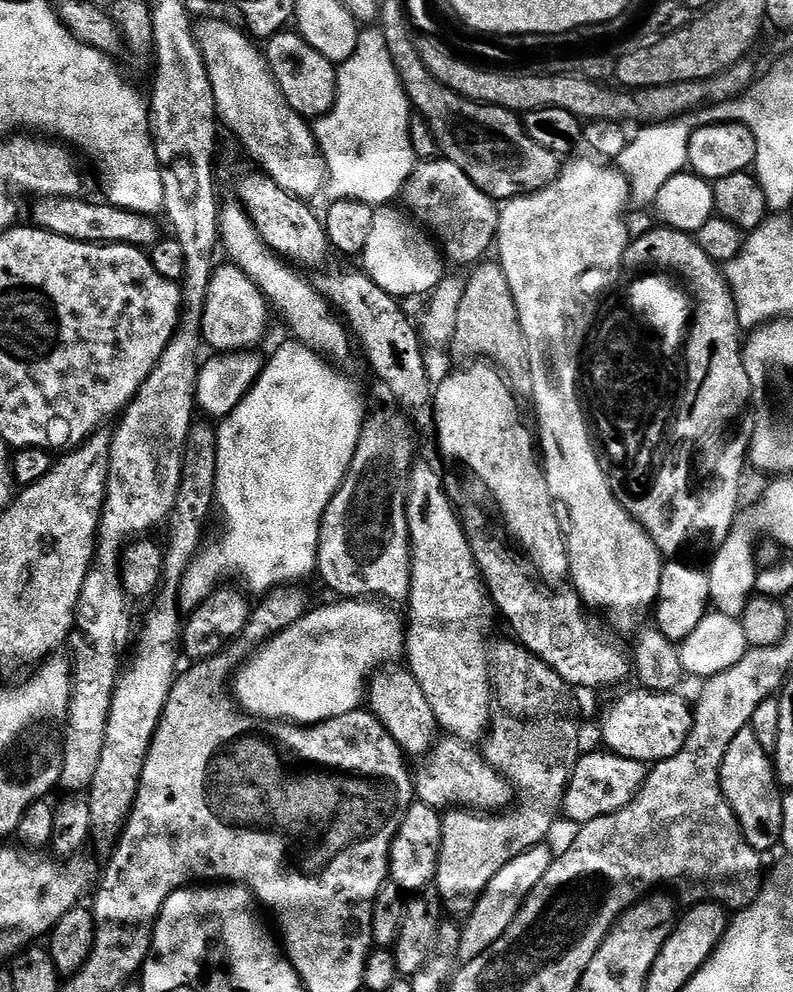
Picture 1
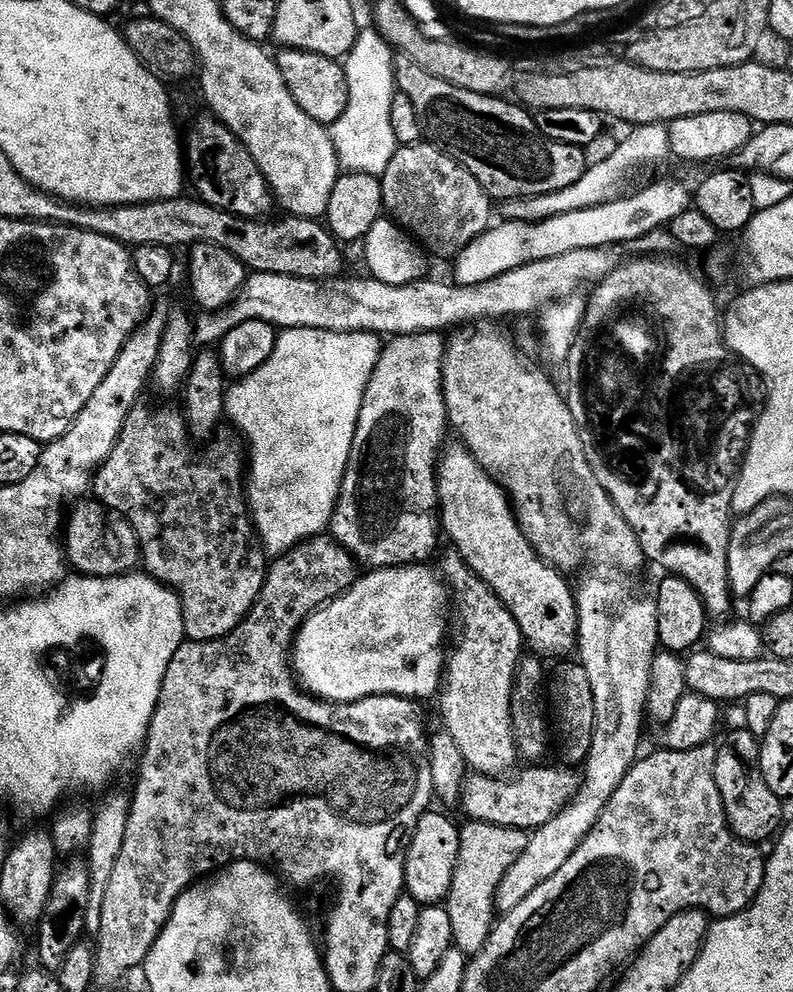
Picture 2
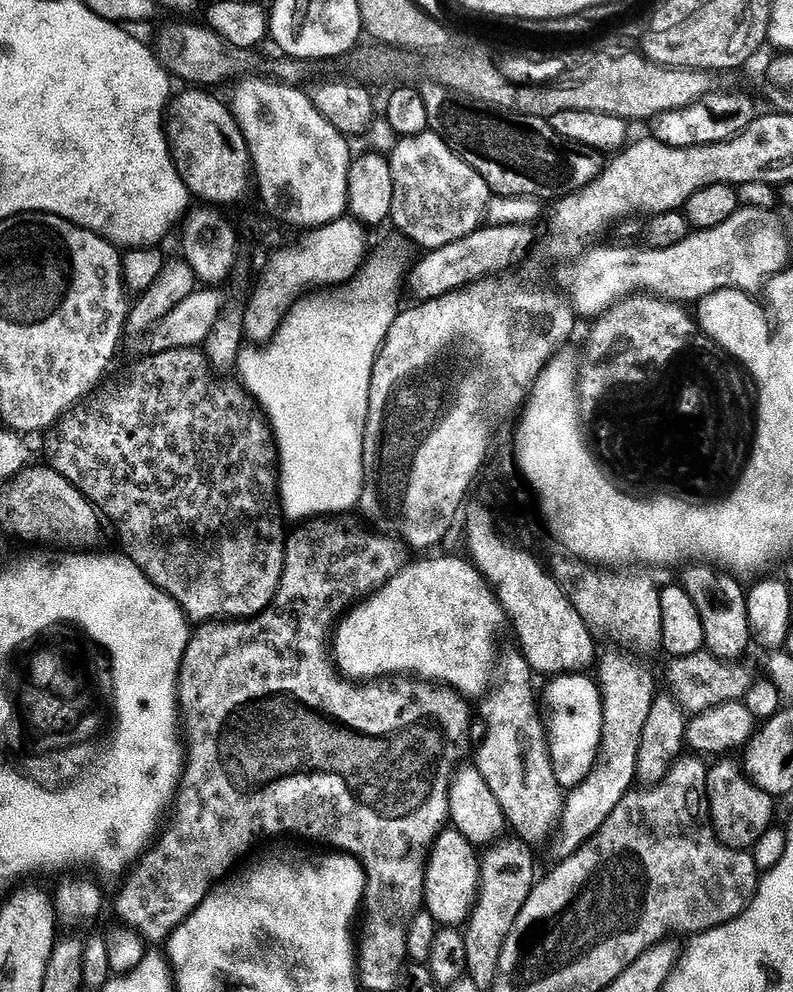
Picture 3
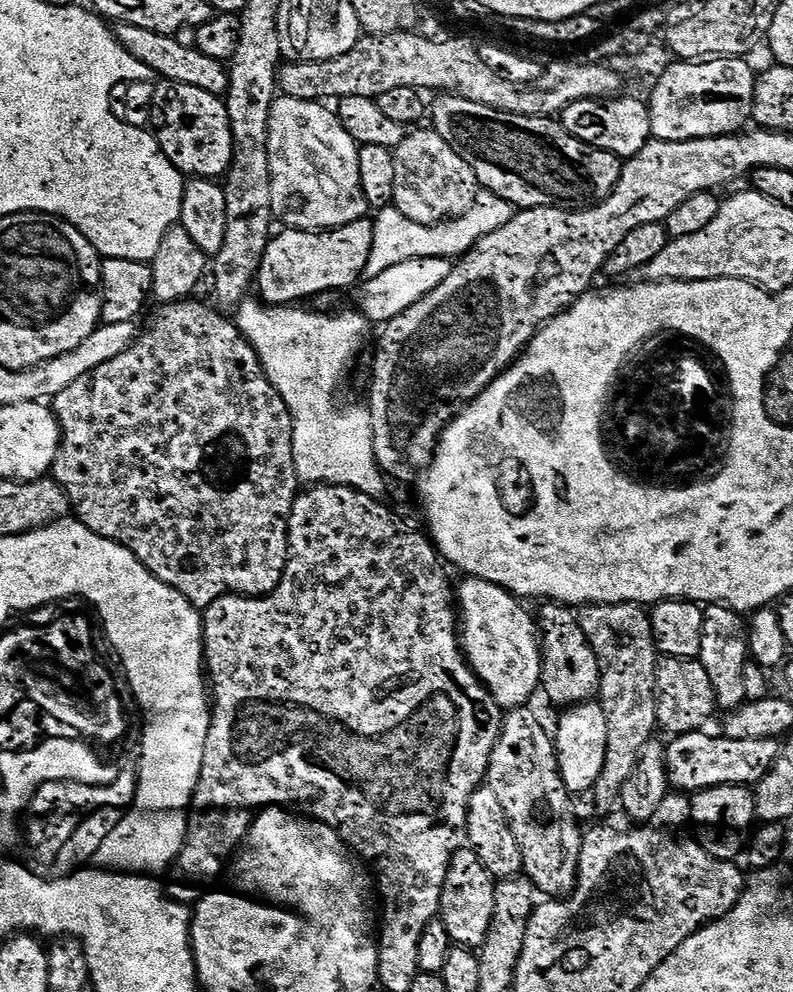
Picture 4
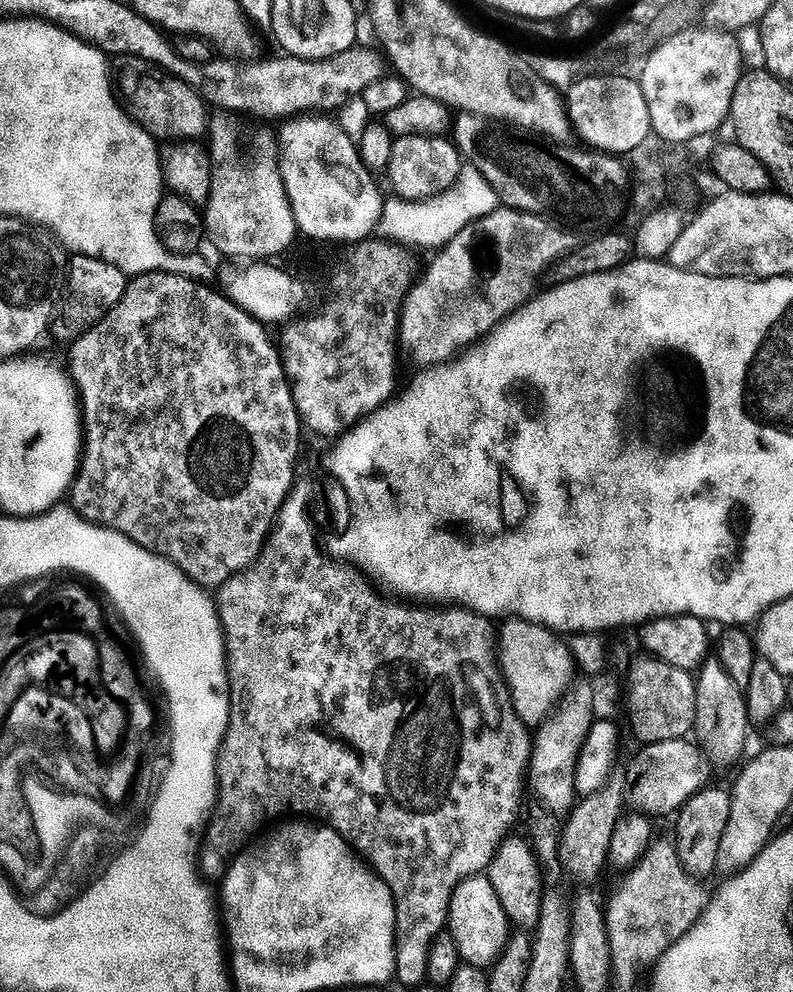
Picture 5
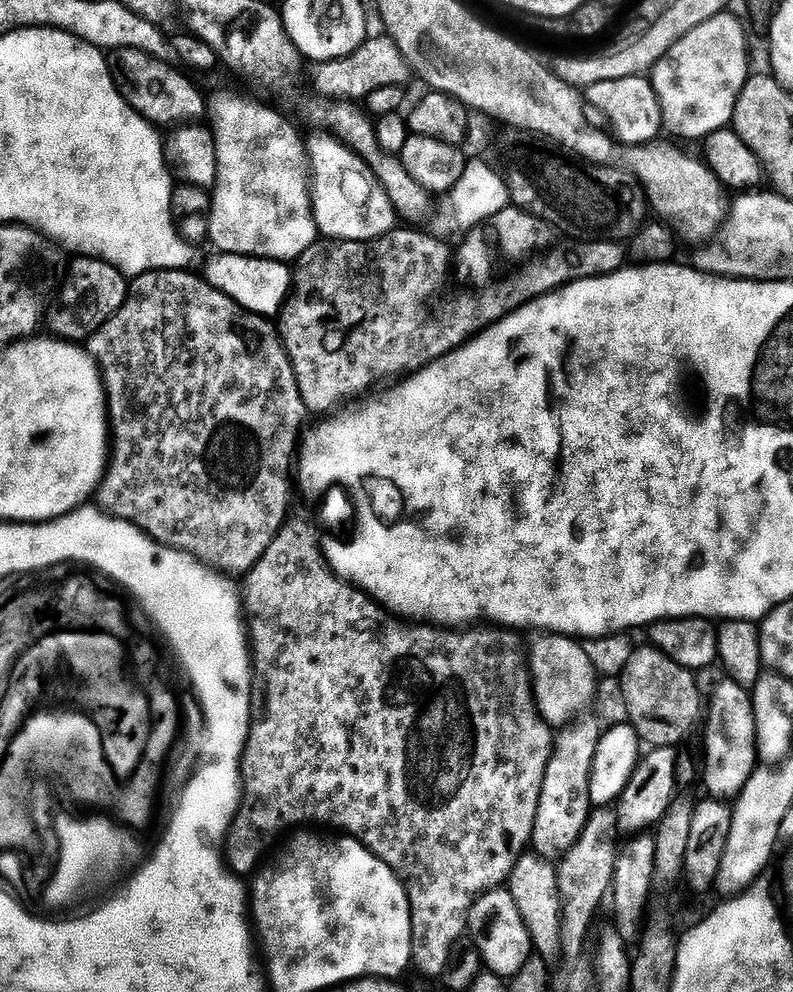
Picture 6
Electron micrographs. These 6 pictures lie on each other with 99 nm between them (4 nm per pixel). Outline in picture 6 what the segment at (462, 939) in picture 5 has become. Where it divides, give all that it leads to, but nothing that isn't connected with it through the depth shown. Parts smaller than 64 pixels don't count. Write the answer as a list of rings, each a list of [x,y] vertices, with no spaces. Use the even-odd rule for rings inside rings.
[[[504,886],[493,888],[491,892],[485,892],[476,899],[468,911],[466,932],[471,943],[480,952],[483,967],[495,976],[516,976],[534,952],[533,940],[527,932],[526,922],[519,914],[509,889]]]

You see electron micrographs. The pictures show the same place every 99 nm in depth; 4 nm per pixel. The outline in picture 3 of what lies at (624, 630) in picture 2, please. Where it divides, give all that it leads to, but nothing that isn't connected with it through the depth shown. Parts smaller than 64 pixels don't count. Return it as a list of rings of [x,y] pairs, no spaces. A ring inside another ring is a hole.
[[[608,656],[605,659],[603,657],[598,666],[600,672],[596,676],[601,687],[603,704],[602,736],[596,760],[590,774],[581,784],[571,789],[565,797],[563,817],[560,820],[557,839],[558,842],[560,836],[558,856],[562,858],[572,856],[581,845],[588,841],[605,824],[606,818],[618,806],[618,802],[628,795],[636,782],[635,768],[640,736],[656,697],[656,690],[653,690],[651,684],[645,680],[641,670],[636,665],[626,660],[628,659],[627,657],[620,656]]]

